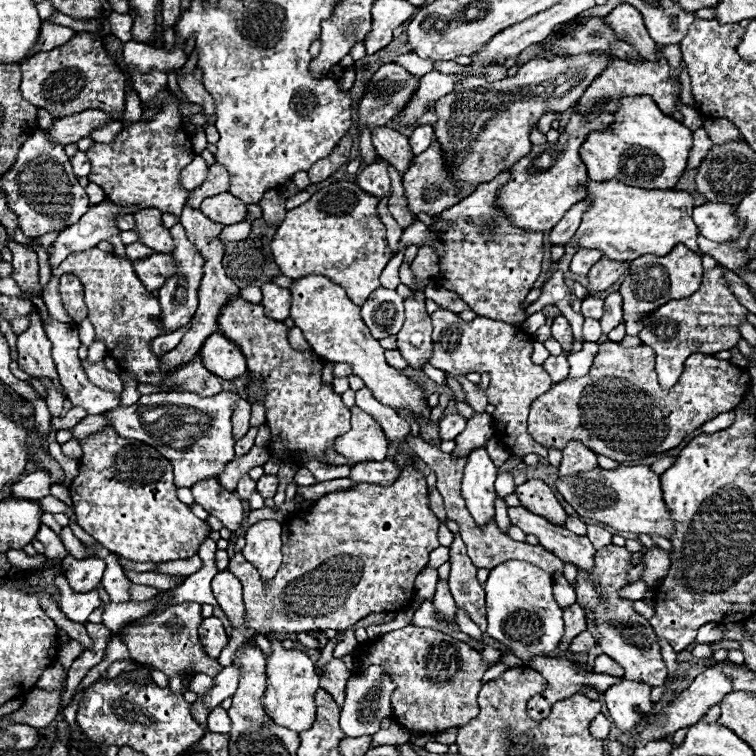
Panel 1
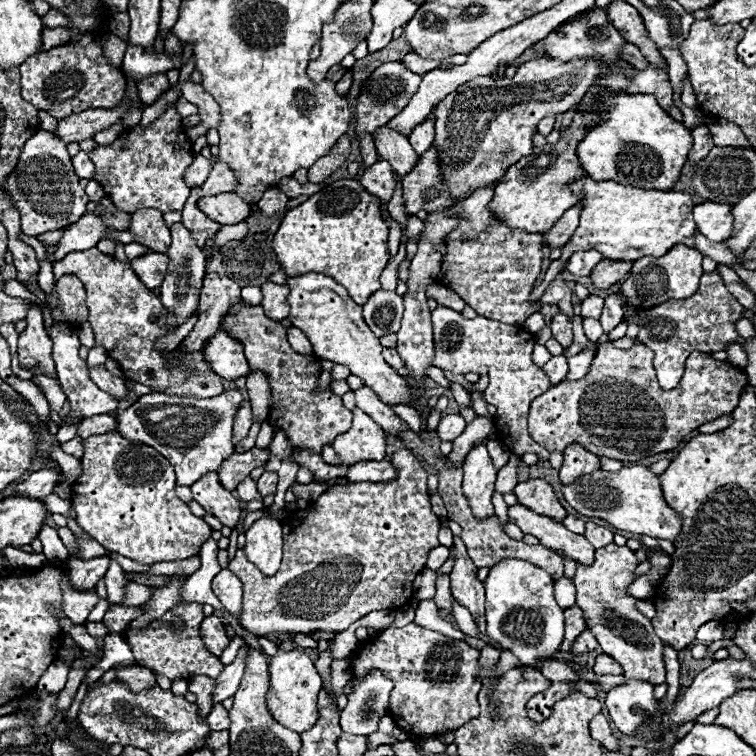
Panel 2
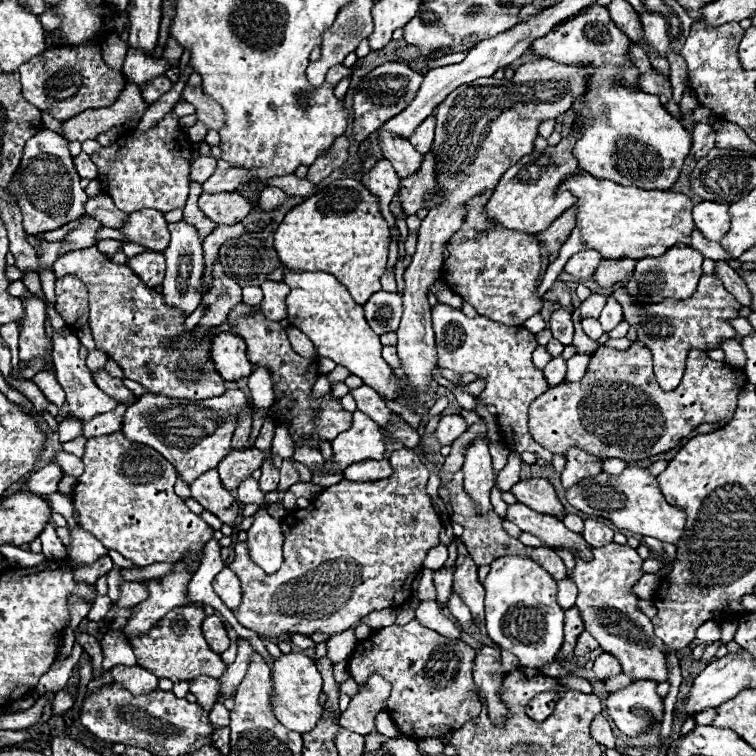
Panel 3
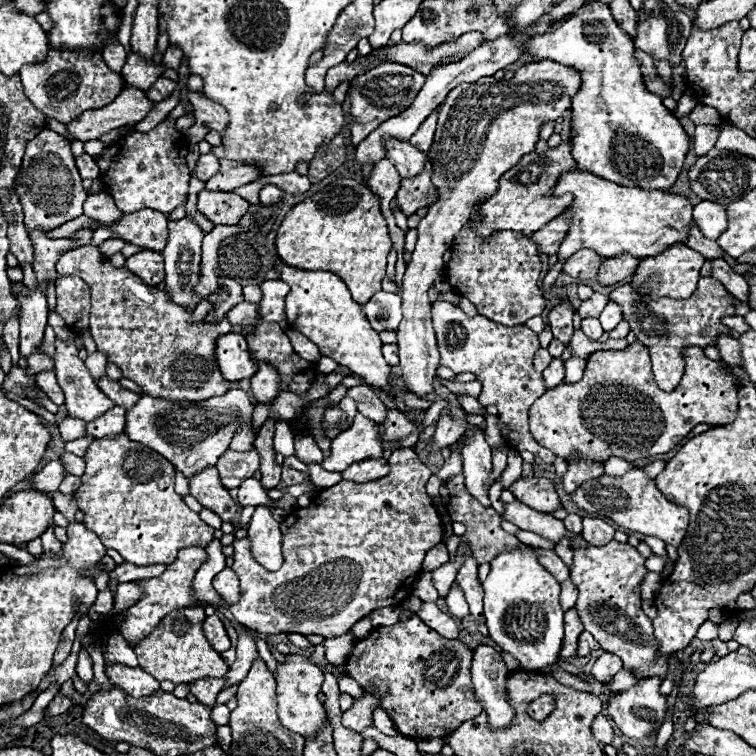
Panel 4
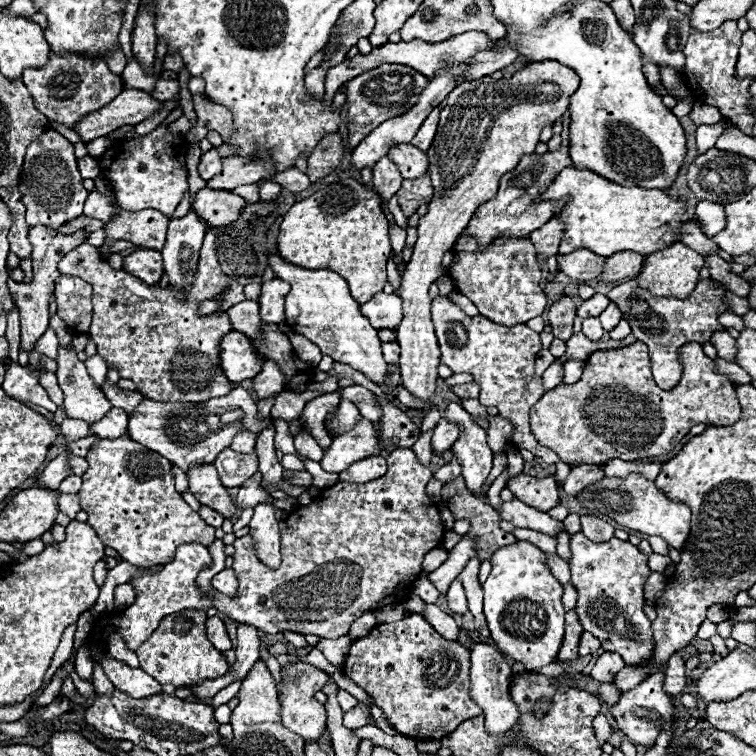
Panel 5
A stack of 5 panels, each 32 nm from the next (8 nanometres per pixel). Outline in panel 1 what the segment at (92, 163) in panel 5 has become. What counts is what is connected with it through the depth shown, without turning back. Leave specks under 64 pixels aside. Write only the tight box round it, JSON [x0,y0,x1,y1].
[72,152,92,178]

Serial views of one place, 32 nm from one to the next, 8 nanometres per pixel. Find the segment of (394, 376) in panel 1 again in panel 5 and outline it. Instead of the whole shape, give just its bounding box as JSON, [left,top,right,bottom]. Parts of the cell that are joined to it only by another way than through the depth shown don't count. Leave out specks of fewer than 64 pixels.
[268,252,388,384]

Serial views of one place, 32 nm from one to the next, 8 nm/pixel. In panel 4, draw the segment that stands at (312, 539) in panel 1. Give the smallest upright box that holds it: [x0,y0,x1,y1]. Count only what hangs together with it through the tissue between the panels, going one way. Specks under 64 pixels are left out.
[220,448,442,638]

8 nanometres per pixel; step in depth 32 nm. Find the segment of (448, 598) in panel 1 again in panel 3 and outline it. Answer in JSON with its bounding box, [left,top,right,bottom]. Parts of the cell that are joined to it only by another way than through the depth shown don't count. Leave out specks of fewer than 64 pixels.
[434,566,456,604]

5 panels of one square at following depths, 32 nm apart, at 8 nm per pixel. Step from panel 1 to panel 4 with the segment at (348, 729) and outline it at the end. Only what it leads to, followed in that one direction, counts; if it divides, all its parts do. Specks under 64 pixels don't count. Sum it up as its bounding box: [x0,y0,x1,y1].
[342,692,378,732]

